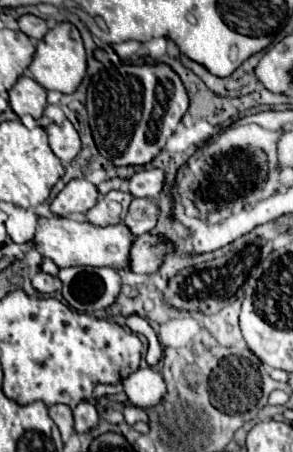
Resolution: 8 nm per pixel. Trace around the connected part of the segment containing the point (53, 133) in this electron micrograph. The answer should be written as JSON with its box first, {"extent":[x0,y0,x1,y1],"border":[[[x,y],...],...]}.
{"extent":[46,121,80,163],"border":[[[66,121],[64,125],[50,125],[46,129],[48,139],[50,139],[50,149],[54,151],[54,155],[62,161],[62,163],[70,163],[78,151],[80,151],[80,137],[76,133],[76,129],[72,127],[70,121]]]}

